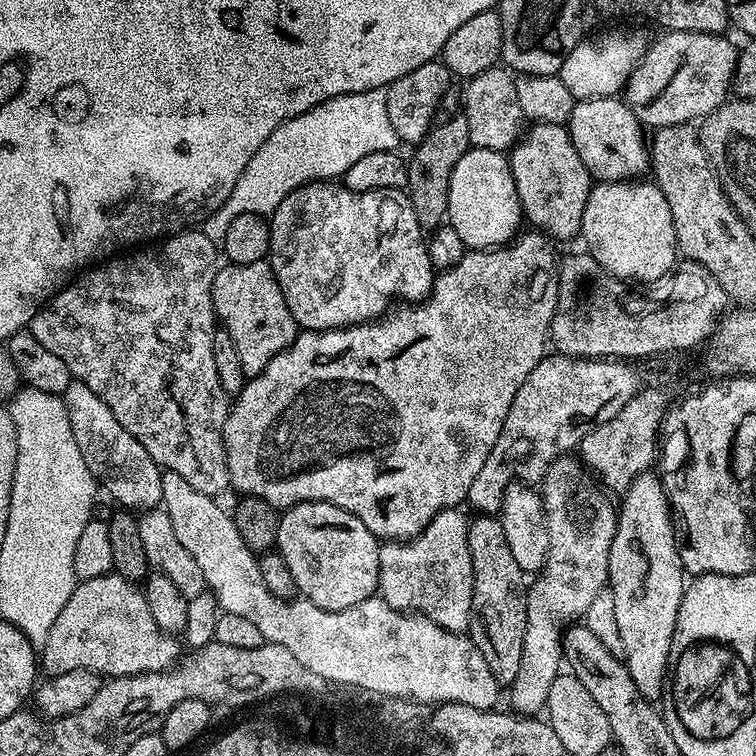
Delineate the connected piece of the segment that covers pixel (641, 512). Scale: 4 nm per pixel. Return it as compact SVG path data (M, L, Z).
M649 470L641 476L636 476L634 482L622 493L621 500L624 501L619 501L618 504L614 542L610 542L606 588L614 596L614 619L617 622L618 634L621 635L622 659L630 670L630 678L634 678L634 686L638 686L642 695L656 698L663 693L668 675L668 655L676 629L678 606L684 597L686 573L680 561L672 509L668 507L668 495L659 475Z

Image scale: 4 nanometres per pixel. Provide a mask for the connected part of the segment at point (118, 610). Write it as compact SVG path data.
M111 571L77 583L70 602L62 606L54 626L50 626L50 634L46 634L46 642L38 652L38 664L48 671L45 673L49 677L79 668L98 672L104 678L163 672L181 655L176 640L175 635L164 632L154 622L143 591L133 581Z

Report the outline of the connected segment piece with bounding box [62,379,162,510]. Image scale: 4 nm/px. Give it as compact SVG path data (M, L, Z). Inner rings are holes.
M73 379L72 385L62 394L70 418L70 430L74 430L74 442L90 466L90 474L97 485L117 500L117 505L129 510L151 510L162 498L162 469L146 454L146 450L118 422L116 415L82 381Z

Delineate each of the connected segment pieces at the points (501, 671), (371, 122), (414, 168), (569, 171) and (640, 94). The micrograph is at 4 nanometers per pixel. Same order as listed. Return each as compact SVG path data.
M476 514L469 519L468 545L474 570L472 617L468 632L482 658L486 658L490 674L494 674L497 685L507 686L514 682L514 674L522 662L524 635L528 625L526 574L518 566L514 554L510 554L502 522L496 516Z
M371 88L370 90L362 90L361 92L347 92L341 96L330 98L326 102L322 102L318 106L314 106L310 110L306 110L302 114L290 118L286 122L282 122L272 131L270 138L266 138L266 142L262 142L262 146L258 146L254 158L250 158L250 162L246 162L246 170L242 170L242 174L238 178L238 182L234 186L230 198L226 198L224 205L204 221L202 230L212 240L223 242L226 238L226 229L230 227L230 222L234 218L238 218L238 214L258 214L259 216L267 217L269 214L275 212L276 208L291 192L298 190L303 184L313 184L315 180L335 181L337 178L343 177L344 172L350 170L350 166L354 166L354 162L358 162L358 158L362 158L366 154L375 154L378 150L390 150L394 152L397 151L397 148L398 141L394 134L394 126L390 126L390 114L386 114L386 91L384 88Z
M457 114L449 121L433 124L428 133L420 139L420 143L411 149L412 156L407 157L408 186L407 194L414 206L414 218L418 218L421 228L431 230L440 227L448 219L448 199L450 198L450 174L454 174L454 166L458 166L458 158L466 154L472 147L470 142L470 126L466 126L466 118Z
M533 123L512 145L510 163L523 219L527 223L529 220L533 229L543 230L553 241L577 239L582 210L586 210L586 198L590 198L594 178L586 170L582 158L578 158L567 127Z
M665 31L660 35L664 36L658 37L657 40L653 39L649 43L643 58L630 74L622 93L622 99L628 105L628 109L639 118L641 125L652 130L675 124L692 124L705 116L709 109L725 103L733 87L732 77L735 74L738 55L737 46L732 45L724 34Z

